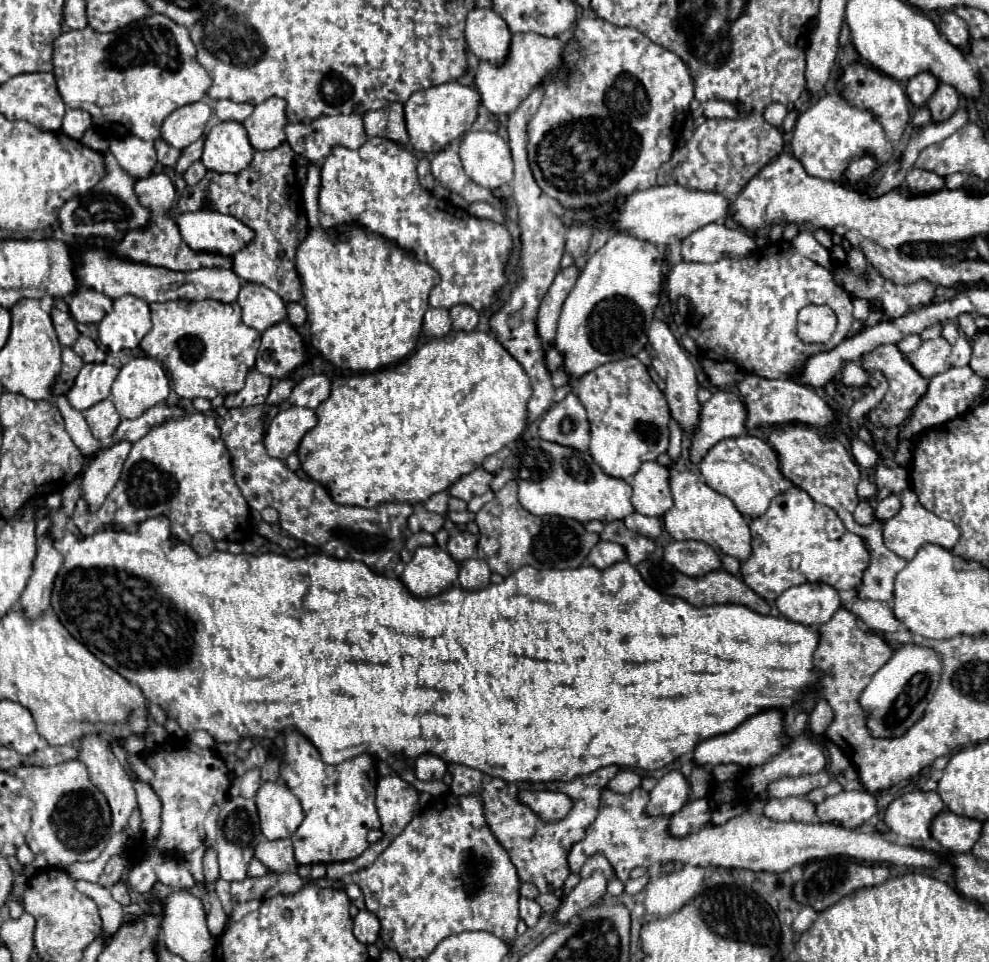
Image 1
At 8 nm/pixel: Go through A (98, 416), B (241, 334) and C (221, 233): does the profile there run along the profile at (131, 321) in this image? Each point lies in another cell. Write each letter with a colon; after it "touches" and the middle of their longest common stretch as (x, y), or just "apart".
A: apart
B: touches (150, 327)
C: apart

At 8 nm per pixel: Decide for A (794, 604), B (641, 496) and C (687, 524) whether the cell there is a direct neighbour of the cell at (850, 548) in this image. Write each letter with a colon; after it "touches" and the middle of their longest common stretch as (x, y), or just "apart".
A: touches (804, 583)
B: apart
C: touches (750, 540)

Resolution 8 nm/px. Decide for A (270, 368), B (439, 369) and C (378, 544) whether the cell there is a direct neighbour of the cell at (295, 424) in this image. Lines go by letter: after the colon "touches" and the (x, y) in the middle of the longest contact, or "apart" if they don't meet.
A: apart
B: touches (309, 430)
C: touches (266, 449)

